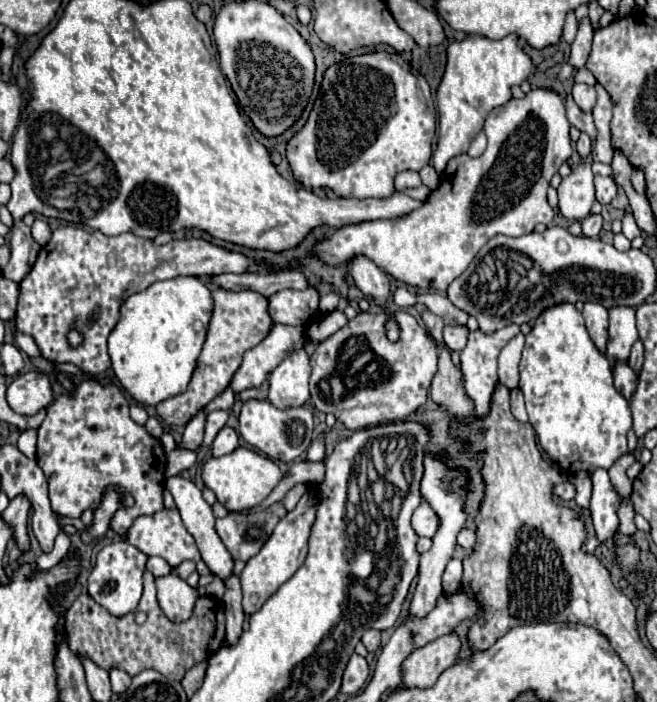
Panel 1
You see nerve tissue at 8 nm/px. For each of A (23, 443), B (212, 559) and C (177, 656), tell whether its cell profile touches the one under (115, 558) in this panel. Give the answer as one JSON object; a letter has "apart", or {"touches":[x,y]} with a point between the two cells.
{"A":"apart","B":"apart","C":{"touches":[128,612]}}

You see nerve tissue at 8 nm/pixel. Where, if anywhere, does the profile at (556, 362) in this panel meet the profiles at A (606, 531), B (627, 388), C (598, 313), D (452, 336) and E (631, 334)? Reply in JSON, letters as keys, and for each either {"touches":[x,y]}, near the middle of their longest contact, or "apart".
{"A":{"touches":[599,468]},"B":{"touches":[614,385]},"C":{"touches":[590,336]},"D":"apart","E":{"touches":[608,358]}}

